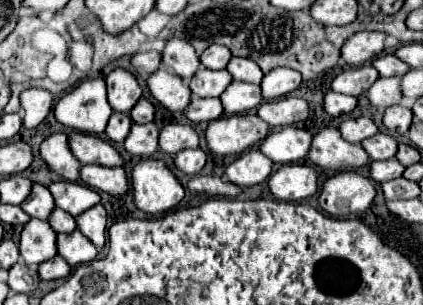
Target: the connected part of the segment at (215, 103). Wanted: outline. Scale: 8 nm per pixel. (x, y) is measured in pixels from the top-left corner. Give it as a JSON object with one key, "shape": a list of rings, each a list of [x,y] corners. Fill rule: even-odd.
{"shape":[[[194,96],[188,110],[186,110],[186,116],[192,122],[212,122],[212,120],[218,120],[222,114],[224,114],[224,108],[220,104],[220,98]]]}

